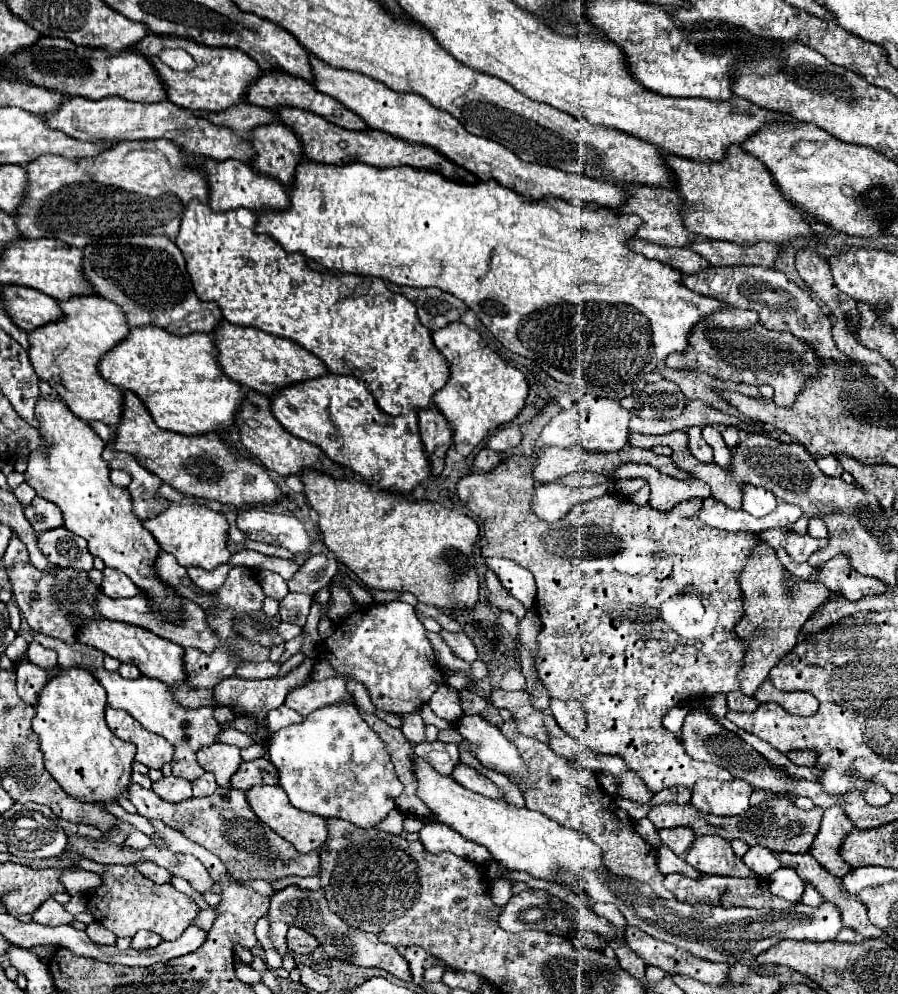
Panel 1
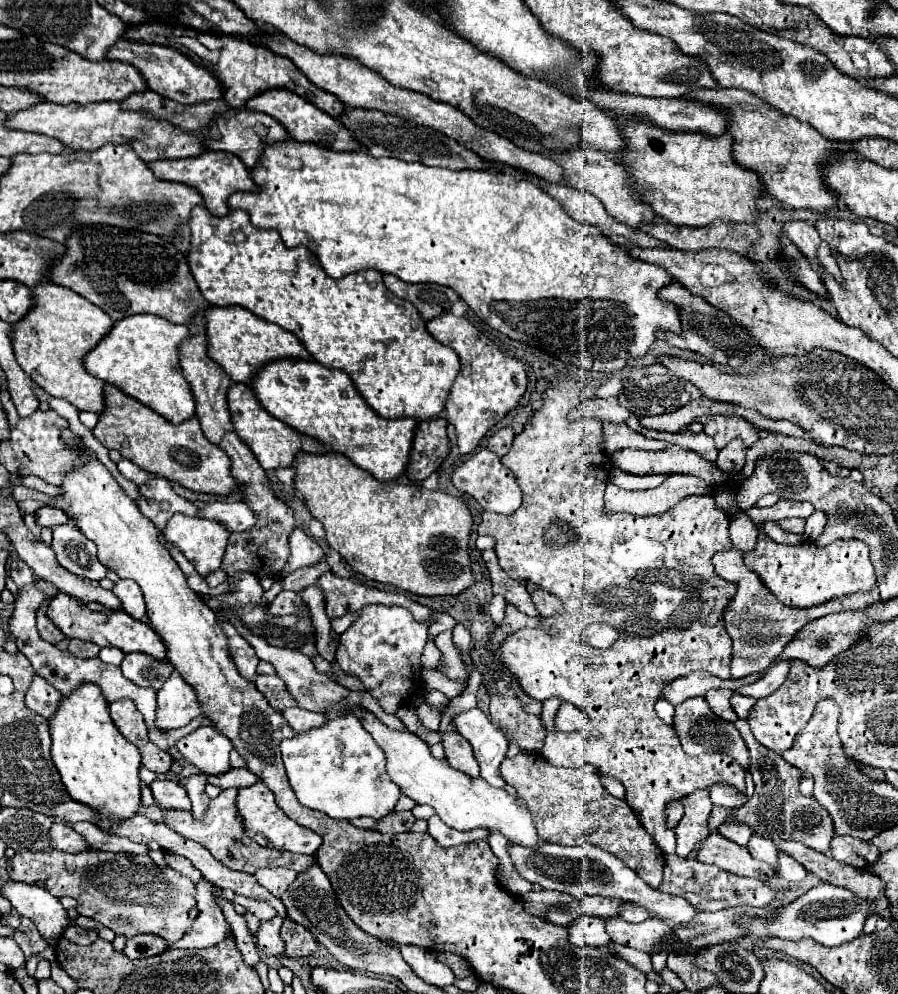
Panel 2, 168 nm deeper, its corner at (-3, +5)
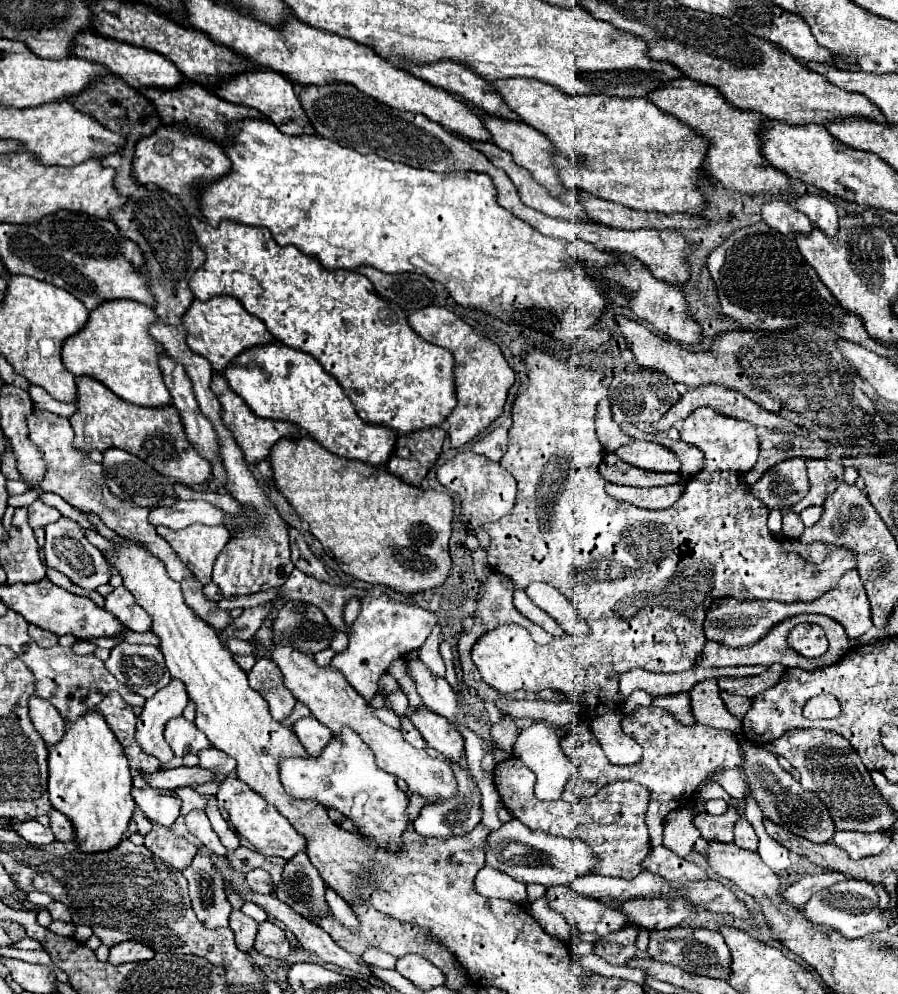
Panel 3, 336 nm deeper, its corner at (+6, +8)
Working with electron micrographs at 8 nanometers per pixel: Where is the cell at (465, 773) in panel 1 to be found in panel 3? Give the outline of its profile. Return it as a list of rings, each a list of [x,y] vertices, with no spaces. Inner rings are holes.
[[[423,706],[423,708],[411,710],[407,714],[407,718],[421,732],[421,736],[425,738],[429,748],[437,750],[439,754],[443,754],[449,760],[461,758],[463,738],[459,736],[459,732],[455,732],[455,728],[451,728],[451,724],[447,724],[447,720],[443,720],[443,716],[435,716],[435,712],[431,712],[429,708]]]

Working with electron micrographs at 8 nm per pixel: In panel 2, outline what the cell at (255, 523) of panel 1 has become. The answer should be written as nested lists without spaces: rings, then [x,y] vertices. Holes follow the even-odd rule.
[[[216,501],[206,505],[200,511],[200,517],[212,519],[218,523],[226,523],[232,531],[252,531],[256,527],[256,513],[244,503],[228,503],[228,501]]]

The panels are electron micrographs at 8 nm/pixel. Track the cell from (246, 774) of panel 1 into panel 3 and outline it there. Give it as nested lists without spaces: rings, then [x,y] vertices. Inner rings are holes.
[[[181,766],[181,768],[171,768],[171,770],[157,770],[157,772],[151,772],[151,774],[145,774],[145,780],[149,786],[153,788],[163,788],[163,790],[175,790],[179,786],[187,786],[187,784],[201,784],[201,782],[209,782],[213,778],[213,772],[209,770],[203,770],[199,766],[193,766],[193,768],[187,768],[187,766]]]

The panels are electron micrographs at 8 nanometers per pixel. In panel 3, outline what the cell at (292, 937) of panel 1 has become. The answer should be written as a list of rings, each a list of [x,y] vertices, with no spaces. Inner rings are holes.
[[[267,920],[259,924],[259,932],[255,936],[255,950],[271,958],[285,958],[287,952],[291,950],[291,944],[285,932],[277,924]]]

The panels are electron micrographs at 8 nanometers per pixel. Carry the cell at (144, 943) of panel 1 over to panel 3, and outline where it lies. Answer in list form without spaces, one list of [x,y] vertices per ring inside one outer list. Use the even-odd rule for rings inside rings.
[[[121,942],[109,952],[111,964],[127,964],[127,962],[139,962],[139,960],[151,960],[155,952],[149,946],[143,946],[139,942]]]

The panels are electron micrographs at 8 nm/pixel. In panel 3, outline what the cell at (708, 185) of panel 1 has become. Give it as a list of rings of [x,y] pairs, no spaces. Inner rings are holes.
[[[531,78],[495,80],[491,86],[525,124],[533,126],[551,140],[555,146],[553,162],[559,178],[567,188],[583,190],[603,200],[645,212],[697,214],[705,208],[705,196],[697,188],[697,182],[705,182],[701,166],[707,152],[707,140],[681,124],[677,118],[663,114],[647,98],[619,98],[603,94],[571,96],[551,84],[543,84]]]

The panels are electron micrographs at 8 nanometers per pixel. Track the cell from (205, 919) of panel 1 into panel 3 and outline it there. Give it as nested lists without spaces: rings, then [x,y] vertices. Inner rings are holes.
[[[233,909],[229,918],[229,928],[235,934],[237,948],[243,952],[249,952],[253,948],[253,942],[255,942],[257,922],[251,920],[249,916],[245,916],[240,909]]]

